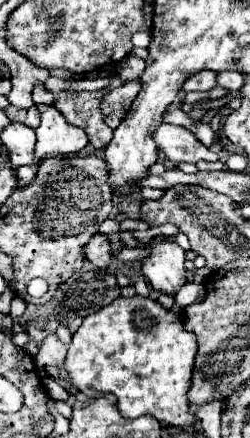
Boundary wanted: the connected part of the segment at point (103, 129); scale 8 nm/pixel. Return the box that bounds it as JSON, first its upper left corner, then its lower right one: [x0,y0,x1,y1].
[54,75,126,149]

